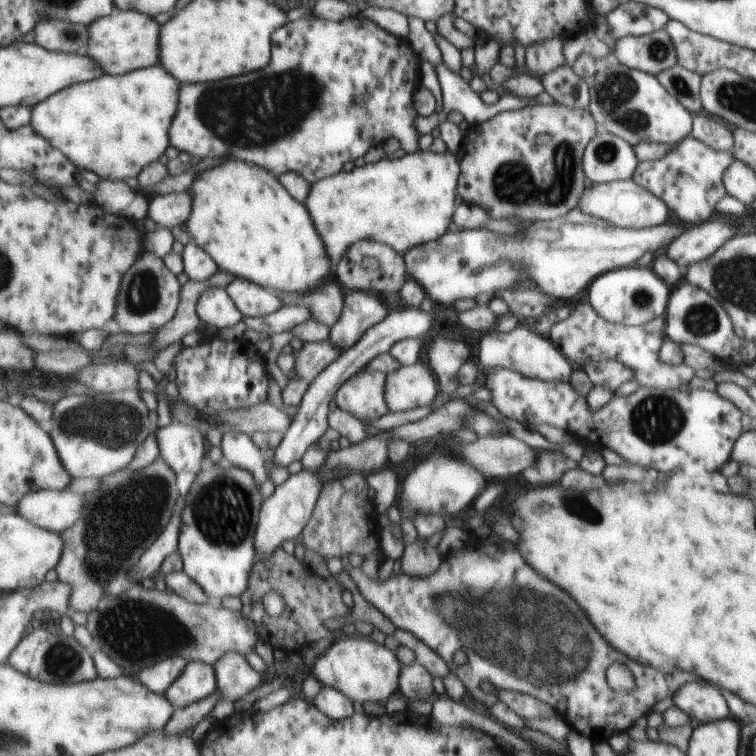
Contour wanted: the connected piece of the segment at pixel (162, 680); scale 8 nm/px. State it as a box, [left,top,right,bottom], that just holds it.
[138,656,187,695]

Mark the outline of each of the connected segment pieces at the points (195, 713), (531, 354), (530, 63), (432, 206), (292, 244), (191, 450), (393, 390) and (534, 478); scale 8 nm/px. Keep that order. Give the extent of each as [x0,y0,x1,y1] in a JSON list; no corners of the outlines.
[[164,692,219,736],[473,323,574,383],[524,37,565,77],[307,152,460,260],[185,160,331,295],[155,420,206,478],[385,361,438,413],[523,450,578,486]]

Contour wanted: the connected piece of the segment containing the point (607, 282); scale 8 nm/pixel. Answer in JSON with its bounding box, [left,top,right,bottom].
[585,264,669,326]

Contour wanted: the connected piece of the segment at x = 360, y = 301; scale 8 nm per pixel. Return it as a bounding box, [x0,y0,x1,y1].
[327,291,388,352]

